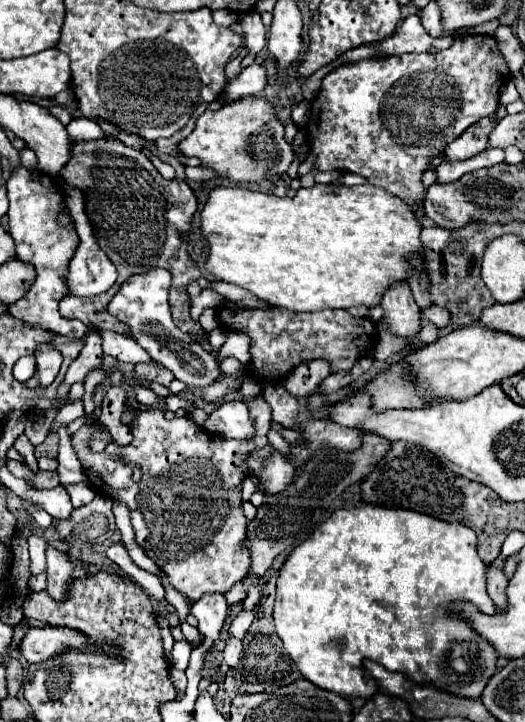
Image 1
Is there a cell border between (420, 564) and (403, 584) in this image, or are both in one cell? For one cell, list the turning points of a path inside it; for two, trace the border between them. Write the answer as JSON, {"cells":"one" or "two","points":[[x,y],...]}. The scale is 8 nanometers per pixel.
{"cells":"one","points":[[408,572]]}

